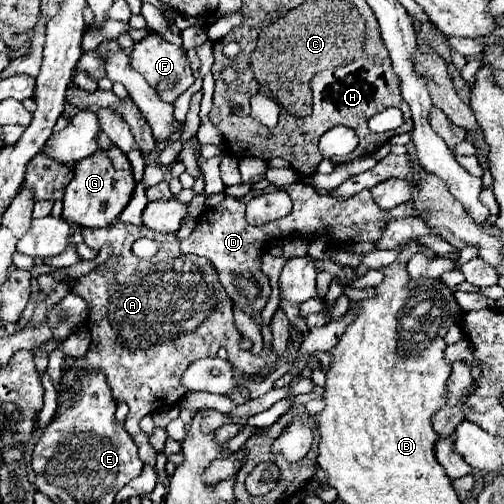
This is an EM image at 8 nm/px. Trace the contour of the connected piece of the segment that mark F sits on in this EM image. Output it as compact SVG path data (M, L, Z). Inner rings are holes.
M148 33L140 43L134 45L134 51L130 55L130 63L132 63L134 71L144 75L144 79L152 87L156 87L160 99L164 99L166 103L174 103L194 83L194 75L192 75L192 69L190 69L190 59L184 53L184 49L168 43L166 39L162 39L156 33Z

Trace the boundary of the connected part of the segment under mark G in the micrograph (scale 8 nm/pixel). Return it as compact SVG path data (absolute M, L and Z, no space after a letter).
M108 147L108 151L98 149L88 159L82 159L74 165L74 177L68 183L64 191L64 211L62 219L68 223L78 223L82 227L108 227L128 205L132 193L134 193L134 177L128 157L116 147Z

